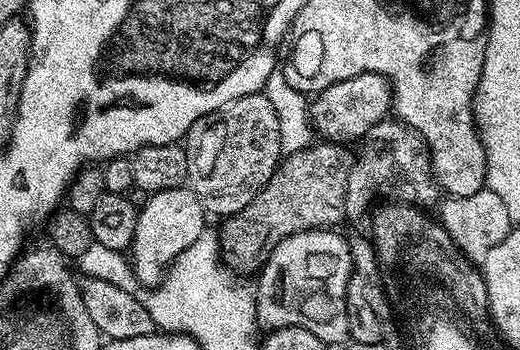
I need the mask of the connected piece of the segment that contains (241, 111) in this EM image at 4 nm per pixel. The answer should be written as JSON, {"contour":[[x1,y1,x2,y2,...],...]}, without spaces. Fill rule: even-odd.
{"contour":[[262,93,237,97,237,101,229,101,229,105,221,105,213,113,193,121,185,136,187,149,187,182,186,186,200,199,200,203,207,213,226,217,235,215,273,177,279,168,281,156,284,154,281,145,281,125,277,121,277,112,273,105,269,105,269,97]]}

